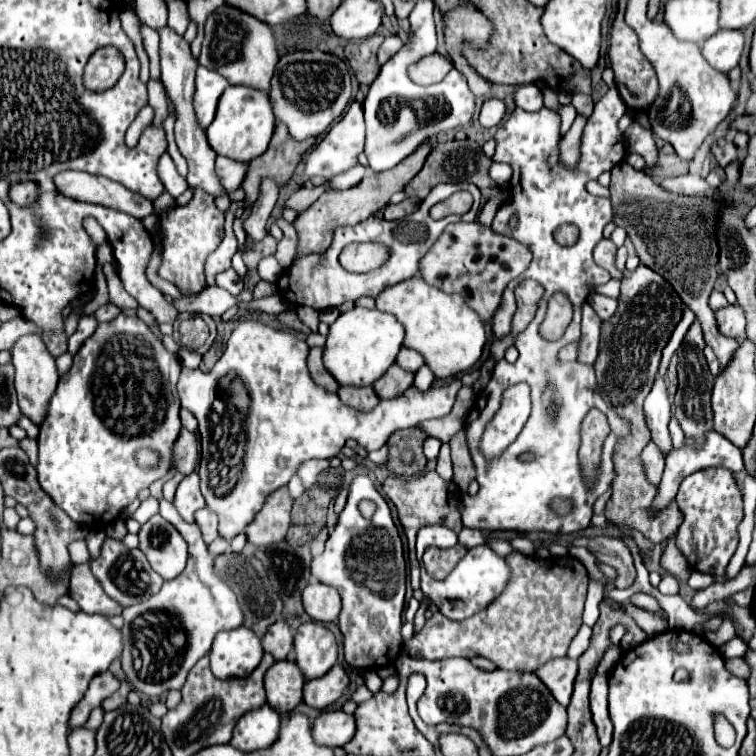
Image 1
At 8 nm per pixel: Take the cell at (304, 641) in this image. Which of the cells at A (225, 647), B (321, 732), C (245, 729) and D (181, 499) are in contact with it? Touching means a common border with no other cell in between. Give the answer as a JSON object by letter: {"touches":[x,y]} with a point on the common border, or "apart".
{"A":"apart","B":"apart","C":"apart","D":"apart"}

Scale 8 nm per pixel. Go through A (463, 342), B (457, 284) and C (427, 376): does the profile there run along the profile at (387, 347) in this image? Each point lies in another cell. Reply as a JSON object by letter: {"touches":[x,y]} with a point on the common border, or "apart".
{"A":{"touches":[395,318]},"B":"apart","C":"apart"}

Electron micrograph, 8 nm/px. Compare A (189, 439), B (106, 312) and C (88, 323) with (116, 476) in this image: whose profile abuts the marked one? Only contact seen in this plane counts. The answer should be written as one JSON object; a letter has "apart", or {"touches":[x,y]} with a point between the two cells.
{"A":{"touches":[173,445]},"B":{"touches":[109,320]},"C":{"touches":[85,340]}}

